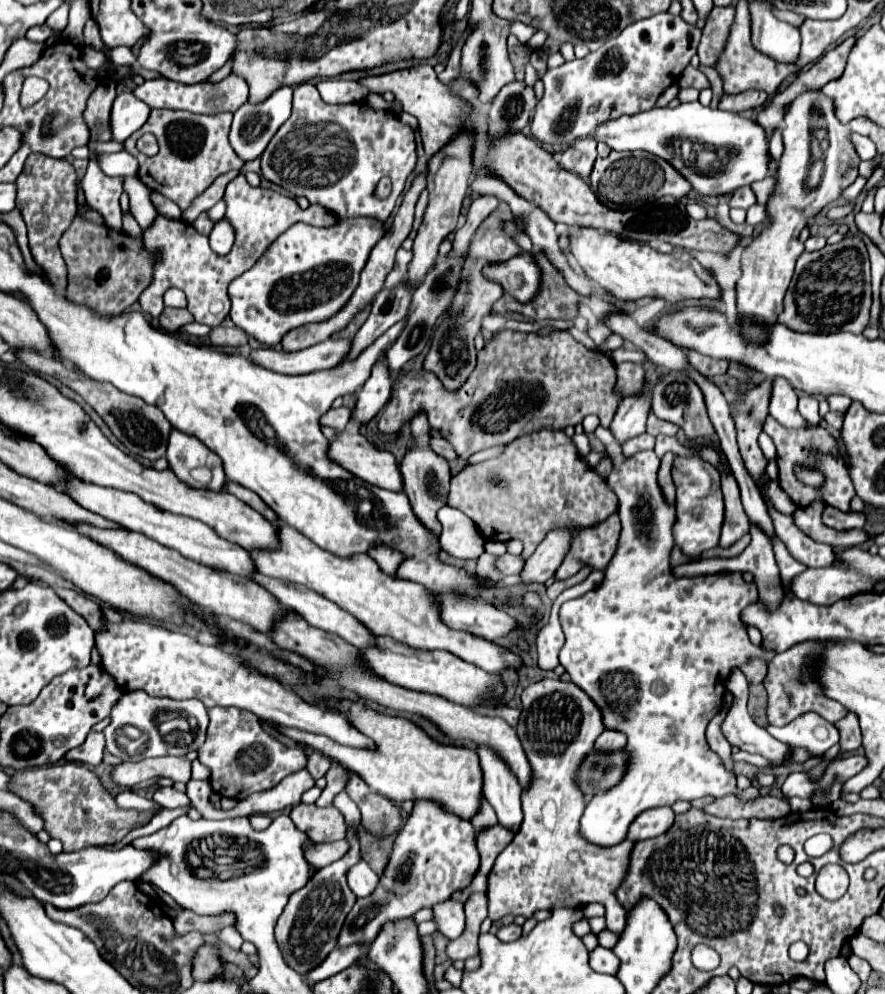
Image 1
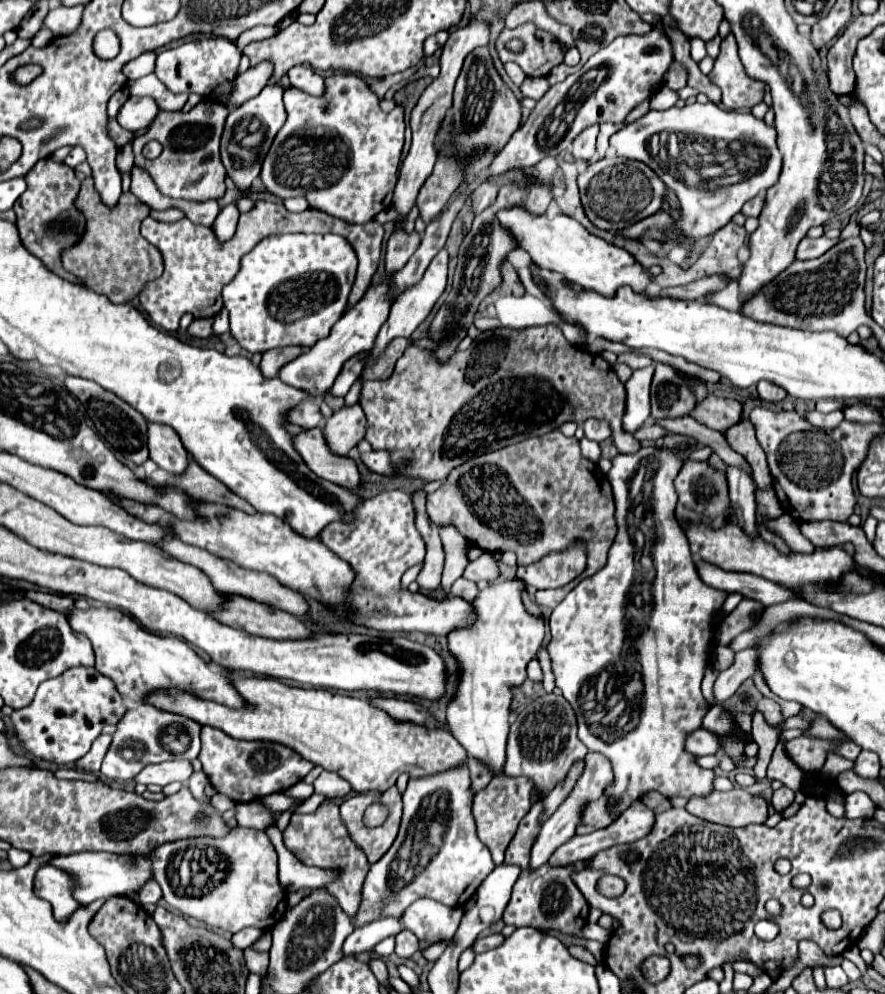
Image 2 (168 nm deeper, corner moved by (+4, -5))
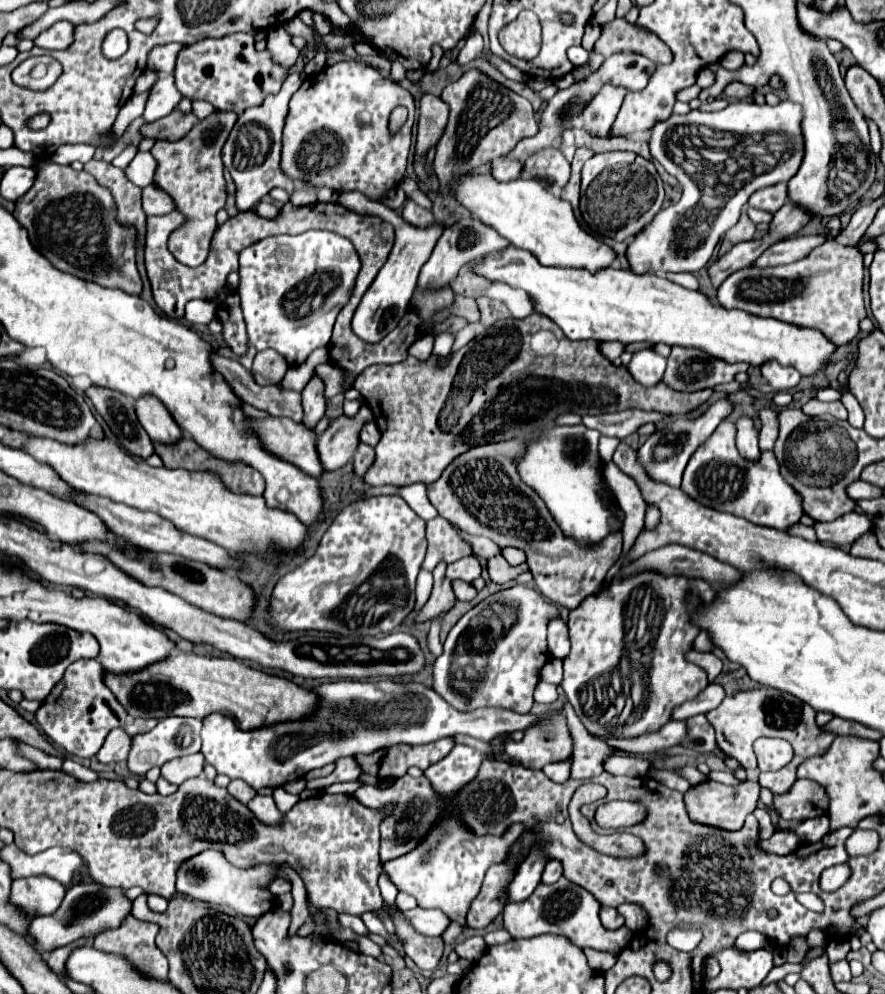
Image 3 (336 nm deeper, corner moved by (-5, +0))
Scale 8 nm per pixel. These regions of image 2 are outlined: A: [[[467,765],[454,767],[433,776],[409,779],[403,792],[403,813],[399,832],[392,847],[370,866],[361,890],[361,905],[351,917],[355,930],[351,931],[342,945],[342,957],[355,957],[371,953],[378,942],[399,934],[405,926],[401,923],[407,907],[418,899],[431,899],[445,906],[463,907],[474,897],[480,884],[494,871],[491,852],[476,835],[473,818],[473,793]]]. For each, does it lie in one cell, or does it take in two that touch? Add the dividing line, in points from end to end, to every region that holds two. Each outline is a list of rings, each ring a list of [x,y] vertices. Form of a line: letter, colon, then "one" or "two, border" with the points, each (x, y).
A: two, border (400, 919), (388, 916), (365, 922), (361, 926), (355, 927)

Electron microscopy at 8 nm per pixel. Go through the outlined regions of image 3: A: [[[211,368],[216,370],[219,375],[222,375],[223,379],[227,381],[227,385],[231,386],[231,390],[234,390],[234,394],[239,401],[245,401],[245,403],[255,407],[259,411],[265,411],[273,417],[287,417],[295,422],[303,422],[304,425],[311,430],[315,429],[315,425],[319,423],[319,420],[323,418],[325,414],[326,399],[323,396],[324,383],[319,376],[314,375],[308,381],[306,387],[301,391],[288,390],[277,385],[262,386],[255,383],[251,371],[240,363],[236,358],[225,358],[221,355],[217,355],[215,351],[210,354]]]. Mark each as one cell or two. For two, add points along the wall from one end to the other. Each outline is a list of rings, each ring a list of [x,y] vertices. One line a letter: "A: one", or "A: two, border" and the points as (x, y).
A: two, border (301, 391), (301, 406), (302, 421)

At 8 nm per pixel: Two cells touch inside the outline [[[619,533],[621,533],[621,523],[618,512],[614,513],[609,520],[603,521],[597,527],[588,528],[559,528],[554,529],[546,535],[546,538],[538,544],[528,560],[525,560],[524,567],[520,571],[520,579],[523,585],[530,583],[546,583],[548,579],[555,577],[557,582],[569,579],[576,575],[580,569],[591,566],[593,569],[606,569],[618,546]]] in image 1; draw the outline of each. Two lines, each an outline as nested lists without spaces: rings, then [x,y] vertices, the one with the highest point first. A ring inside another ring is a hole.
[[[618,512],[614,513],[609,520],[603,521],[597,527],[577,528],[572,532],[570,540],[570,548],[567,549],[566,556],[563,557],[558,569],[555,570],[555,577],[557,582],[569,579],[576,575],[580,569],[591,566],[593,569],[606,569],[608,562],[611,561],[615,554],[615,549],[618,546],[619,533],[621,533],[621,523]]]
[[[570,526],[570,528],[554,529],[554,532],[546,535],[546,538],[534,550],[534,554],[525,560],[524,567],[519,574],[523,585],[542,584],[552,579],[555,570],[566,556],[567,549],[570,548],[574,530],[576,530],[575,526]]]

